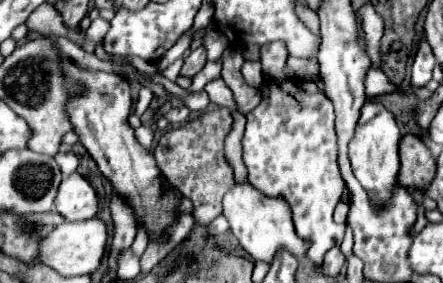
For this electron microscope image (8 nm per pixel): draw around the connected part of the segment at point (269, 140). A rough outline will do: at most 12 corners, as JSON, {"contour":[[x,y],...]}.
{"contour":[[262,47],[246,115],[248,181],[290,203],[316,267],[344,237],[334,107]]}

